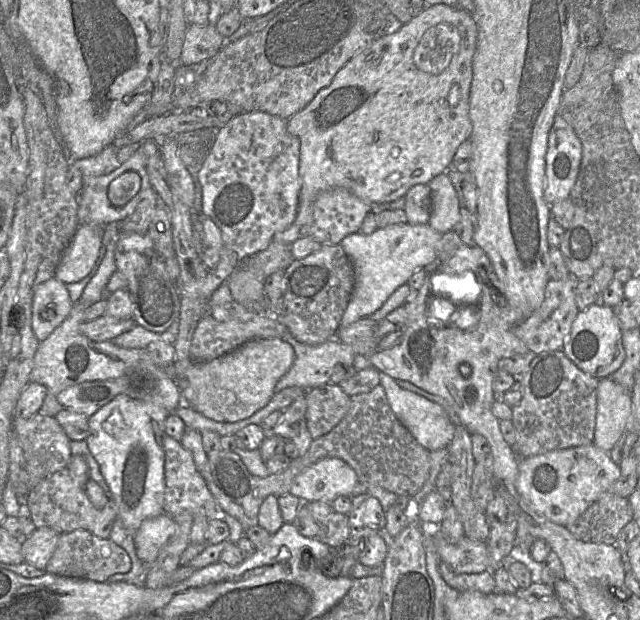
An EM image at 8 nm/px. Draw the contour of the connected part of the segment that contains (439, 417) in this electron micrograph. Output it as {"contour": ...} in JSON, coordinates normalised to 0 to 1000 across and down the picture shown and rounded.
{"contour":[[[602,602],[594,603],[594,619],[602,629],[606,650],[616,669],[650,711],[669,727],[697,723],[708,708],[713,679],[708,679],[697,661],[686,652],[647,632],[625,626],[620,618],[623,615]]]}

